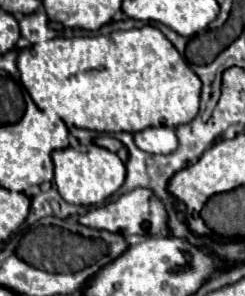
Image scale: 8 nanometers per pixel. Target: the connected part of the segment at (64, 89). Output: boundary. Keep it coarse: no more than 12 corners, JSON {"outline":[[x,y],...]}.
{"outline":[[152,25],[22,49],[42,111],[98,133],[192,121],[202,83]]}

